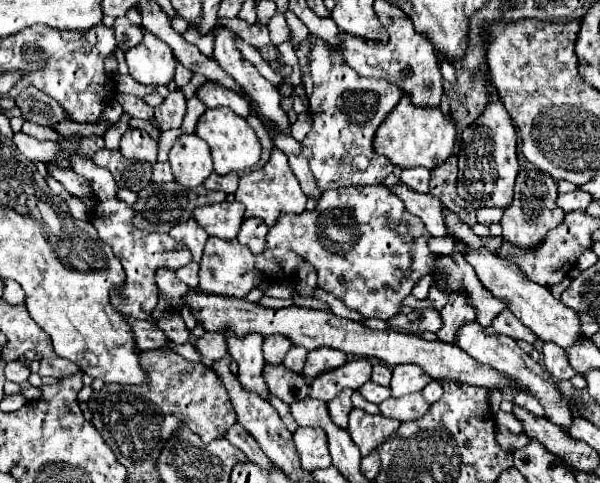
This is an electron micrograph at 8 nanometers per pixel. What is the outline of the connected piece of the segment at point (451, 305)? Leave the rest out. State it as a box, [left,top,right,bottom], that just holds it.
[436,290,476,342]

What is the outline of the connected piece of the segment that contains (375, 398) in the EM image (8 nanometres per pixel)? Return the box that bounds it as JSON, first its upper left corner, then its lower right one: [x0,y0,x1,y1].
[360,382,390,404]

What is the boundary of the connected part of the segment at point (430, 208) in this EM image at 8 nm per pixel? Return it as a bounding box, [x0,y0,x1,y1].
[390,182,450,236]

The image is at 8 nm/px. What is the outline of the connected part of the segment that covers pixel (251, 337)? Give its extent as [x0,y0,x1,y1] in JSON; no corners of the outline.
[222,330,268,398]

